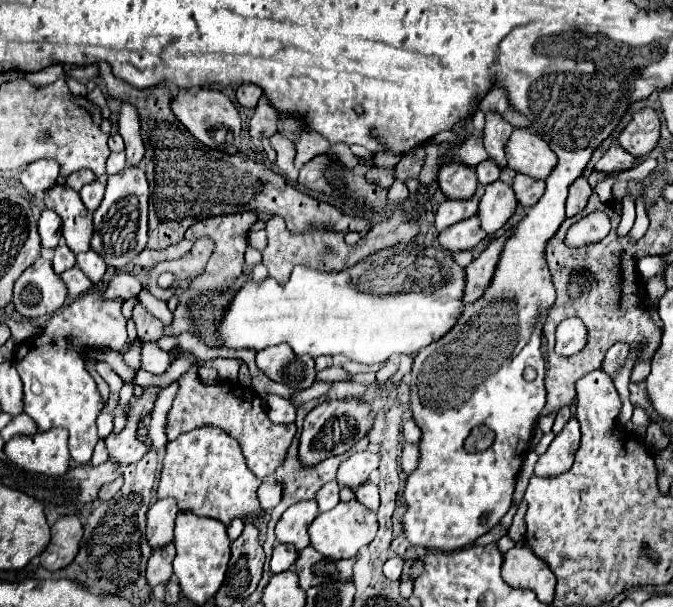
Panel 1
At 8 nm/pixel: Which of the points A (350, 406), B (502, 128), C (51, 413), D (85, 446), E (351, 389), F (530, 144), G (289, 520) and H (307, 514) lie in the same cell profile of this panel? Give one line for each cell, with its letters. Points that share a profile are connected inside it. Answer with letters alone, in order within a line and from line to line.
A
B
C D
E
F
G H

